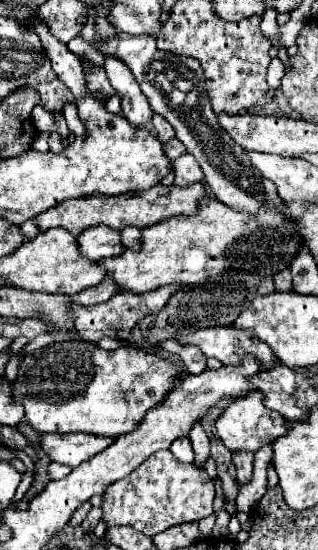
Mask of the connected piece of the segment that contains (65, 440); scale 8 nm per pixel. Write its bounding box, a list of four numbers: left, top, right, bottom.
[39,433,115,466]

